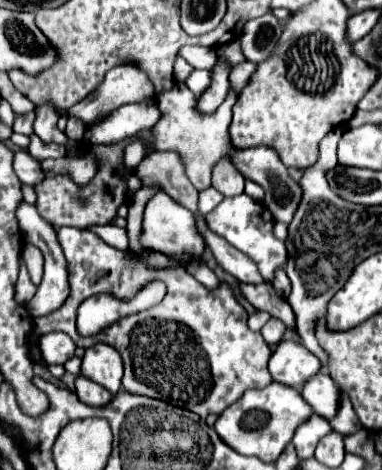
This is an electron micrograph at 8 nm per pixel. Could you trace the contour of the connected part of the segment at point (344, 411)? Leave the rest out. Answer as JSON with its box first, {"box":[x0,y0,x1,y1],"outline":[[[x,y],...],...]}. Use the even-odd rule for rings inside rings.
{"box":[330,393,360,435],"outline":[[[342,393],[342,401],[340,401],[340,409],[336,413],[336,417],[330,421],[330,425],[340,431],[342,435],[352,435],[354,431],[360,429],[360,421],[356,419],[356,411],[348,399],[346,393]]]}

